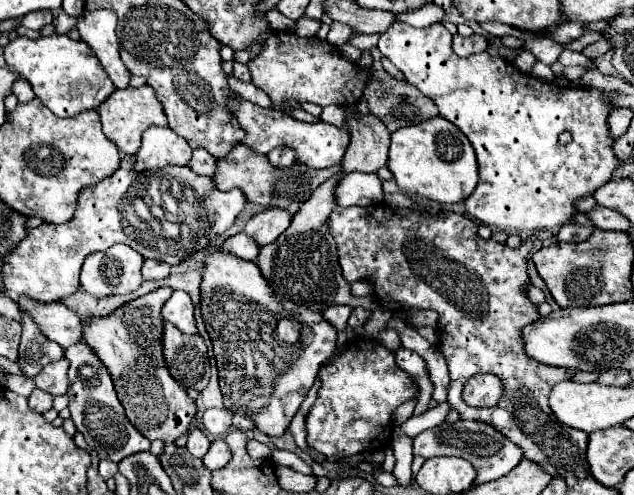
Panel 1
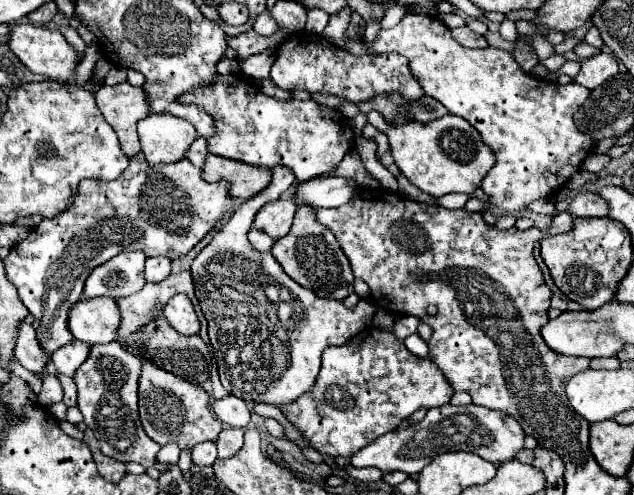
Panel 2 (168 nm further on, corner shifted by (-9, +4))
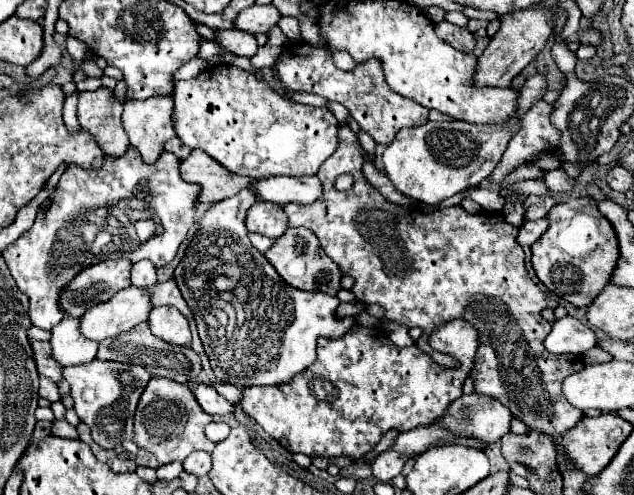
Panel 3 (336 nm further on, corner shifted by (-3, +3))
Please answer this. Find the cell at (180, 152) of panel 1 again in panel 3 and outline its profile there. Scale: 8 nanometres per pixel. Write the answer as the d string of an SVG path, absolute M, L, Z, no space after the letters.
M154 96L148 100L124 100L122 126L134 148L140 150L142 160L152 164L164 152L164 142L174 138L172 126L172 96Z

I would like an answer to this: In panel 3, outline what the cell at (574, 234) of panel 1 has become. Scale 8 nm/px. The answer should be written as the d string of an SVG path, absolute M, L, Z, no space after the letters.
M542 218L542 220L532 220L532 222L524 222L516 234L518 238L518 244L520 246L532 246L548 228L548 220Z

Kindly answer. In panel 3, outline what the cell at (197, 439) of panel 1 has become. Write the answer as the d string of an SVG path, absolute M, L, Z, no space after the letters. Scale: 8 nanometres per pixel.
M192 452L186 460L184 460L184 470L194 474L194 476L204 476L210 472L212 460L208 452Z

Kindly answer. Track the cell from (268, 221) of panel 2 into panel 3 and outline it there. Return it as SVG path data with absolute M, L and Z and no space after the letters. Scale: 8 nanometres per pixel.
M254 202L246 214L246 228L248 232L258 232L268 238L278 238L286 232L286 214L282 206L272 202Z

